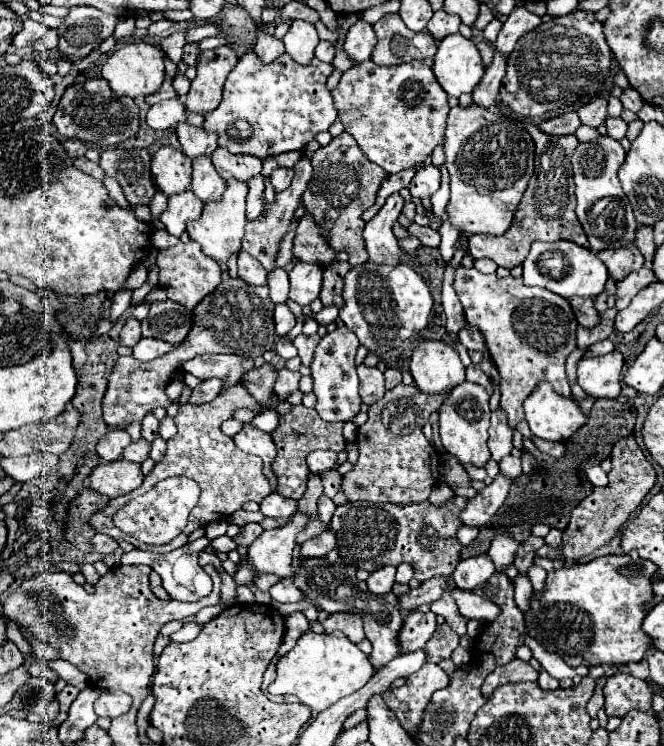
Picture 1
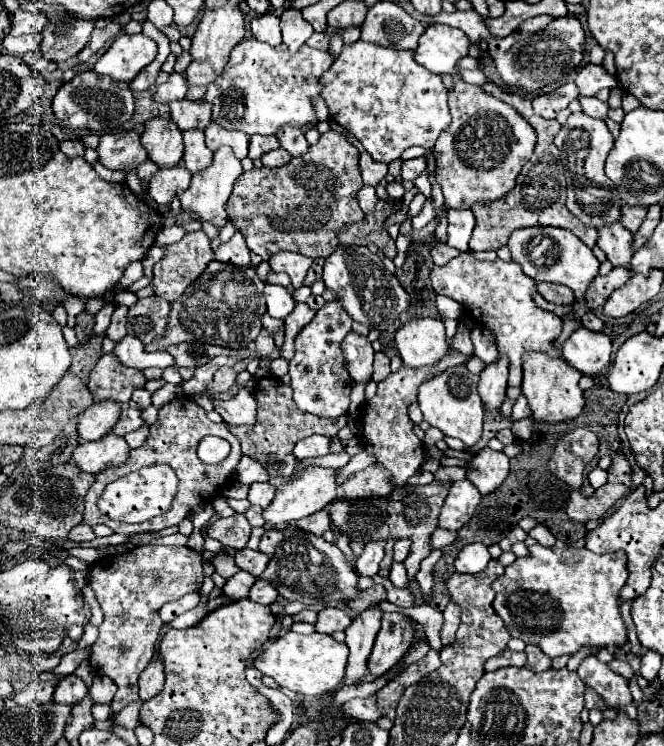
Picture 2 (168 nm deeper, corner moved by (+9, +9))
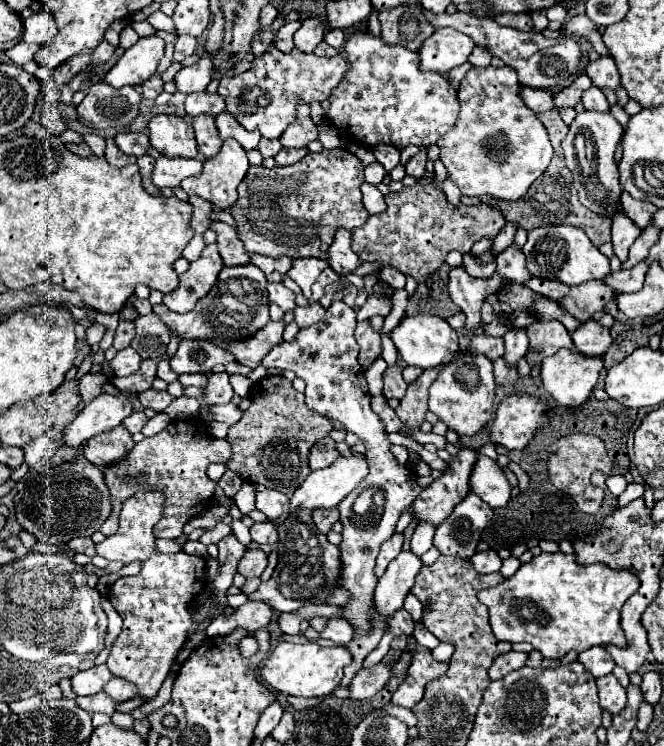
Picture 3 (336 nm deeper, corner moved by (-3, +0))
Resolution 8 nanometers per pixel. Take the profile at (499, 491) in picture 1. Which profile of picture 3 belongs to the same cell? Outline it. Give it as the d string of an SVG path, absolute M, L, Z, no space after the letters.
M468 494L436 528L432 544L440 550L440 554L468 560L476 552L480 534L490 520L492 508L476 494Z

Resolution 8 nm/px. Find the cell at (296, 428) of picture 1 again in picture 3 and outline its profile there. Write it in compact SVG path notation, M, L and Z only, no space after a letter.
M264 376L252 386L250 396L254 396L250 398L250 408L236 426L230 426L226 436L232 446L232 462L228 462L228 468L244 482L280 490L290 498L310 474L308 454L312 444L328 436L332 424L322 414L312 414L304 404L304 394L296 392L284 376Z

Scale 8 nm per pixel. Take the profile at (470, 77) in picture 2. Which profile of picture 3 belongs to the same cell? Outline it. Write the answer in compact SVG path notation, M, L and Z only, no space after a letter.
M522 88L522 98L526 106L534 112L554 110L554 94L552 90L536 90L536 88Z

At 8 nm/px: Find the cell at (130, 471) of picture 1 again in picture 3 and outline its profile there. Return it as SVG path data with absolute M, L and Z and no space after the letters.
M118 426L116 430L108 430L108 434L98 434L96 438L90 438L84 444L82 452L92 464L104 468L122 460L132 450L132 446L134 440L128 430L124 430L124 426Z

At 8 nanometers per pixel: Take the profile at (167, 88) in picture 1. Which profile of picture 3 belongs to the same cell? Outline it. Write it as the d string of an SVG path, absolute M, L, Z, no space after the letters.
M154 74L148 82L142 84L142 96L144 98L156 98L162 92L162 86L164 86L162 78L158 74Z

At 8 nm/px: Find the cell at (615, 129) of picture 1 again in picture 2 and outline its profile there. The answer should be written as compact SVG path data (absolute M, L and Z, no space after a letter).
M578 97L578 99L580 99L580 103L582 103L582 109L584 109L586 115L596 117L596 119L602 119L602 121L608 119L608 111L610 111L608 103L602 103L602 101L596 99L596 97Z

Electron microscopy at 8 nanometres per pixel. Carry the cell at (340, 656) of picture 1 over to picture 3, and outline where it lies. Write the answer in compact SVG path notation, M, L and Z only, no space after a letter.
M280 642L268 660L260 668L260 676L264 678L266 684L270 684L276 692L280 694L290 694L290 696L328 696L336 686L340 686L342 680L342 670L352 662L352 656L346 648L342 646L332 646L332 648L322 648L318 644L288 644Z

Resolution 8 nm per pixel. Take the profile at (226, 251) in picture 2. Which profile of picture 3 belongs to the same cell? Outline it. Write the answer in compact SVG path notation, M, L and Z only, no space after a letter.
M212 222L210 230L216 232L216 244L218 244L218 252L224 260L226 266L242 266L248 264L248 252L242 244L242 240L236 236L236 230L230 224L224 222Z

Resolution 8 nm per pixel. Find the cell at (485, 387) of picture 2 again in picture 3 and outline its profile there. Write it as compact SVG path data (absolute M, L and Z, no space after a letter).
M512 328L512 330L508 330L504 334L504 342L506 342L506 354L504 354L504 358L506 358L508 364L516 366L516 360L520 356L524 356L526 350L528 350L528 334L526 334L526 330L524 328Z

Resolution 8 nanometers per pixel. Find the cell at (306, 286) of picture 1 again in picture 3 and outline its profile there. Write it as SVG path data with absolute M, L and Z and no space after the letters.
M296 258L292 270L288 272L288 276L300 286L304 298L310 300L310 294L312 294L310 288L312 288L312 284L318 280L320 272L322 272L326 266L328 266L328 262L322 260L322 258Z

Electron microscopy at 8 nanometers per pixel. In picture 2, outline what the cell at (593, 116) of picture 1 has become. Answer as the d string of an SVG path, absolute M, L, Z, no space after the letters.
M588 63L578 71L578 75L574 77L574 83L578 85L578 91L580 91L582 97L596 97L596 93L600 89L614 87L616 79L610 77L604 67Z

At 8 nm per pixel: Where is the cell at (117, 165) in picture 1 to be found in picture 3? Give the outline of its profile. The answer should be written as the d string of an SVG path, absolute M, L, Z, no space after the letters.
M124 132L124 134L116 134L116 144L124 154L132 154L132 156L144 156L150 148L150 140L148 134L144 132Z

